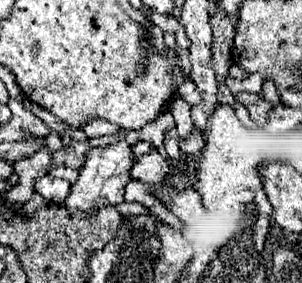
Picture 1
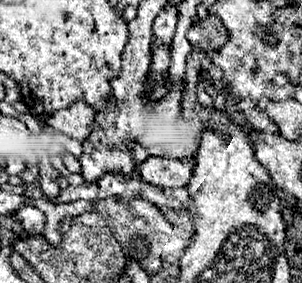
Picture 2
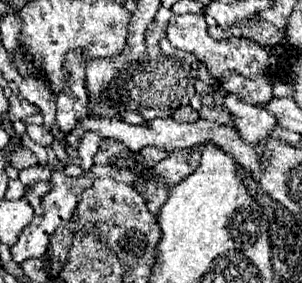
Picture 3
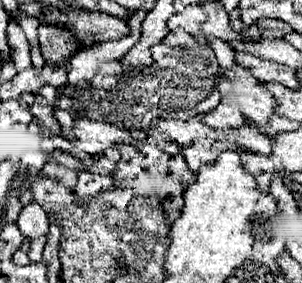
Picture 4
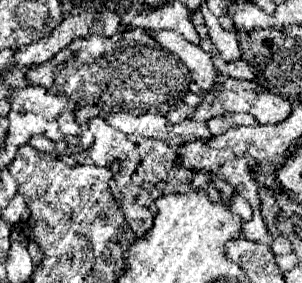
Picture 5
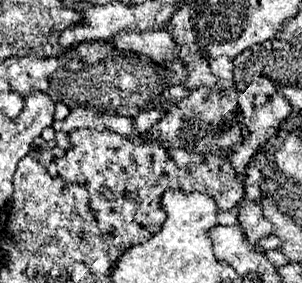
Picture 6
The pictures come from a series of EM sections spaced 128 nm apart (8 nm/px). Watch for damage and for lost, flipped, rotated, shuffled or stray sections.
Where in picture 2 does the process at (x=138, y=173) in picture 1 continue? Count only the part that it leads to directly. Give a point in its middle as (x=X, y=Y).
(x=158, y=171)

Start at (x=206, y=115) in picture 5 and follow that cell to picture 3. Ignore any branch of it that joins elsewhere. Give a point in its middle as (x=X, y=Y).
(x=289, y=115)

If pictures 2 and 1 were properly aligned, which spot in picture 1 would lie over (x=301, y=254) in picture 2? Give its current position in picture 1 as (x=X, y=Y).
(x=284, y=276)

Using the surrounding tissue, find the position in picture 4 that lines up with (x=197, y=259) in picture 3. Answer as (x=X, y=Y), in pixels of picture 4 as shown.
(x=223, y=252)

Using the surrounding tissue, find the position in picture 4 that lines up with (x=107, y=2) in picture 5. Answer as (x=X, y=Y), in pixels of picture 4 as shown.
(x=122, y=22)

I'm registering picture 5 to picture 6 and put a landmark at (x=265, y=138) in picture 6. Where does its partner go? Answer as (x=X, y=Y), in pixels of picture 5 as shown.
(x=258, y=146)

